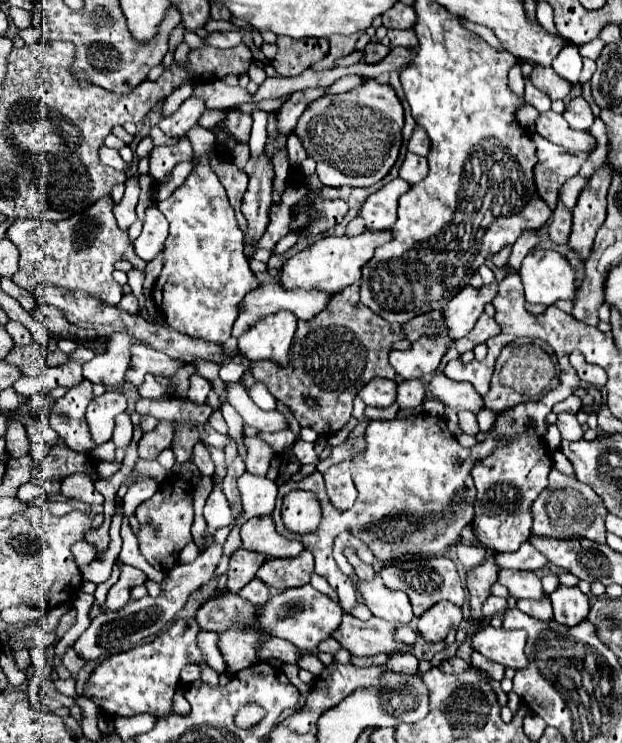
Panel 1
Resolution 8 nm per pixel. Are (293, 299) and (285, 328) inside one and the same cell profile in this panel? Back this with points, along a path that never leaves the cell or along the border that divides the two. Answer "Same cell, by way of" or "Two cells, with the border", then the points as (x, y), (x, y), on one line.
Two cells, with the border (239, 339), (249, 328), (254, 326), (254, 323), (264, 320), (271, 314), (278, 314), (280, 311), (291, 311), (298, 320)

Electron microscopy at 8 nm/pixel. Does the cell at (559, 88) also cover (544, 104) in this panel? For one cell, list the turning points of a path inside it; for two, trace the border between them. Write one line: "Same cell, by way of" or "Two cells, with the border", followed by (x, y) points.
Two cells, with the border (530, 80), (533, 83), (533, 86), (535, 86), (535, 88), (538, 88), (539, 90), (541, 90), (541, 92), (544, 92), (552, 101)

